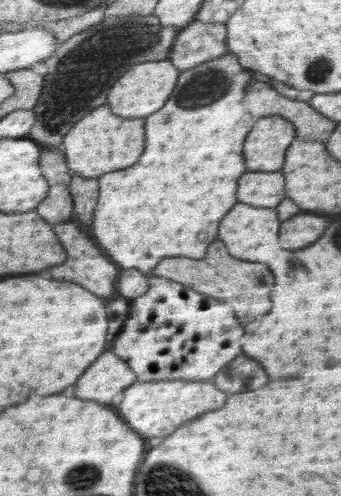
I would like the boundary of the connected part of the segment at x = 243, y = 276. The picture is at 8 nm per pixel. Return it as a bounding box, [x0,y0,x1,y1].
[150,242,274,324]

